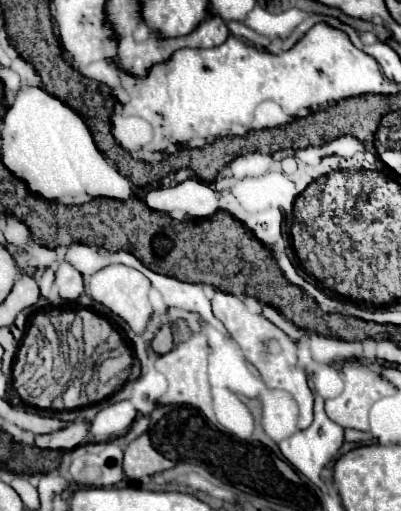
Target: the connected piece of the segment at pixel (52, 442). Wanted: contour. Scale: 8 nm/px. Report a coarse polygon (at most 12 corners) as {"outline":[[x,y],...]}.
{"outline":[[72,422],[68,428],[36,438],[40,448],[72,450],[82,444],[90,424]]}

